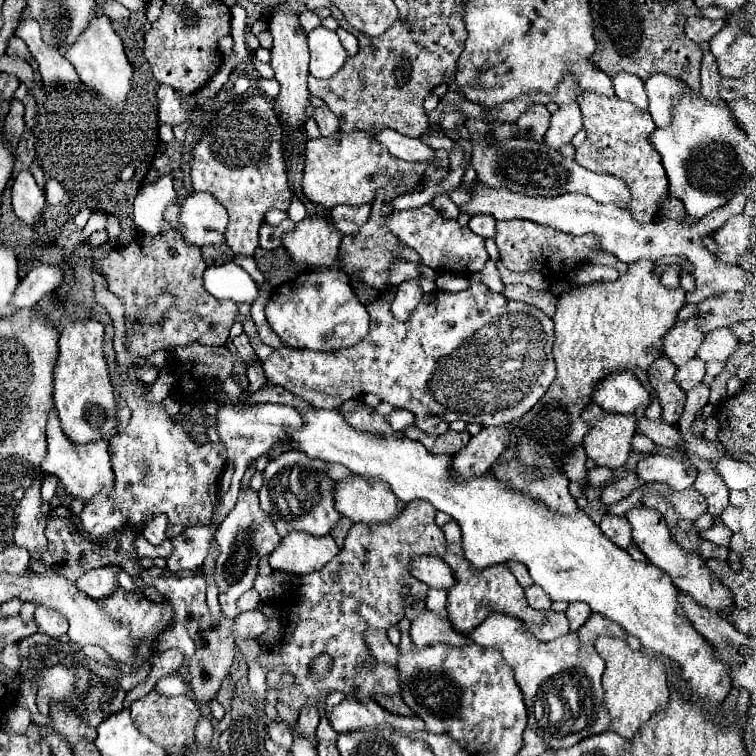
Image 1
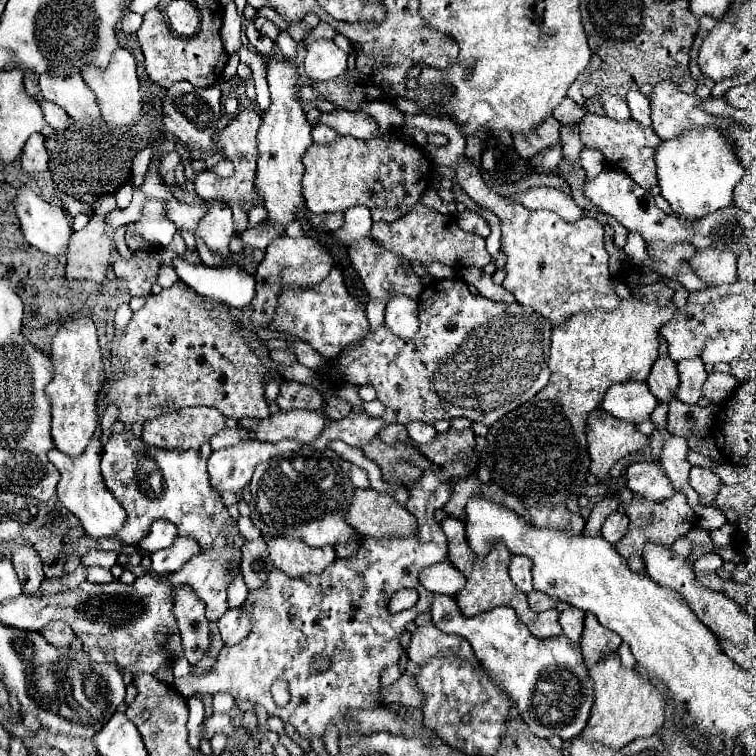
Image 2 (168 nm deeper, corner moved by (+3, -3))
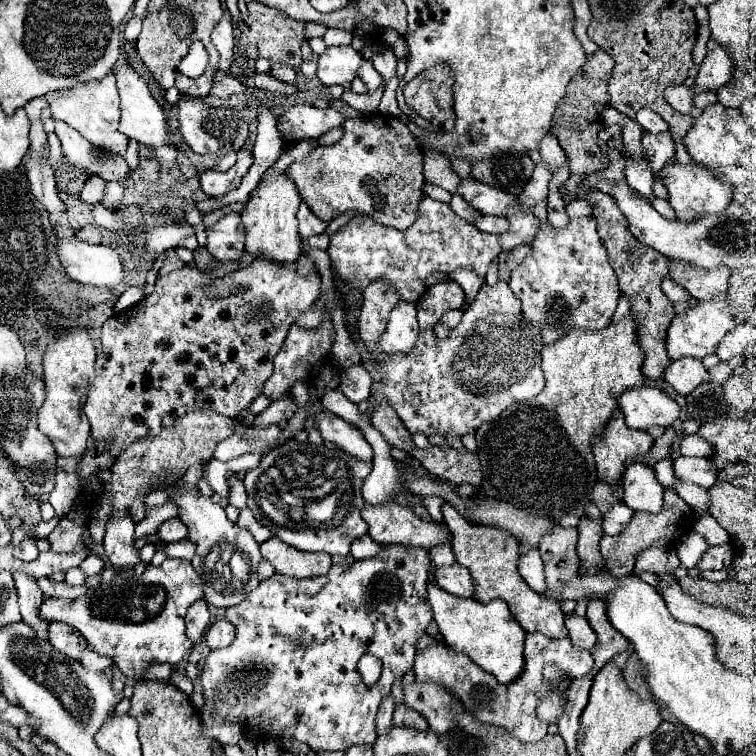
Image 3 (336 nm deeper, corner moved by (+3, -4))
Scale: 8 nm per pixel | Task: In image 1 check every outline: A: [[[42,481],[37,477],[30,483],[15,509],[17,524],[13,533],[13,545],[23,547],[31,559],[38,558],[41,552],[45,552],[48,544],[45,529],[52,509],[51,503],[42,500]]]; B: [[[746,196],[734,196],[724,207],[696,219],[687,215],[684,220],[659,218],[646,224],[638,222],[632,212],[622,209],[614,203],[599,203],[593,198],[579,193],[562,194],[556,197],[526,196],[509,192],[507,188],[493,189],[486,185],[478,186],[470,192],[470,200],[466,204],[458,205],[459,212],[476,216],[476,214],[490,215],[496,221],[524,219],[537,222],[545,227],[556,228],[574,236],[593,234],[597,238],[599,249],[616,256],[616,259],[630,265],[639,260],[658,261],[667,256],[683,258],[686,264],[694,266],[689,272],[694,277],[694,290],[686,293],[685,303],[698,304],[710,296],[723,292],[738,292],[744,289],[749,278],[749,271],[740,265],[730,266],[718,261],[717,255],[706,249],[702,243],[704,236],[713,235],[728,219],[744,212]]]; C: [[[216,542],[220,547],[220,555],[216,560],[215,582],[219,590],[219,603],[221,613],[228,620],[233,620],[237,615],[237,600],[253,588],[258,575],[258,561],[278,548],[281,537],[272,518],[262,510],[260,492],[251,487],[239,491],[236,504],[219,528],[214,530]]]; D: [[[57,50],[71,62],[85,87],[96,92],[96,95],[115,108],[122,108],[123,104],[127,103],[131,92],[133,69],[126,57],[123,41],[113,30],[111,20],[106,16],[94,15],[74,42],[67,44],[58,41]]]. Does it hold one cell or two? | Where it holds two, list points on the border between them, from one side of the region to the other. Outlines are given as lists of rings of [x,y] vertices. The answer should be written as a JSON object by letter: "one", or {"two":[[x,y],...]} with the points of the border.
{"A":"one","B":"one","C":"one","D":"one"}

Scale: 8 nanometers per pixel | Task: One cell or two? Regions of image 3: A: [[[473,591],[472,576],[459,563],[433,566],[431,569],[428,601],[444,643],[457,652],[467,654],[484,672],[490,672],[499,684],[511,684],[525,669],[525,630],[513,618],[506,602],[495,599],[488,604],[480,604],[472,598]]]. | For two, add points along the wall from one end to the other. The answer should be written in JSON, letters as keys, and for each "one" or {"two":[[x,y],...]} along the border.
{"A":{"two":[[431,582],[449,593],[471,597]]}}

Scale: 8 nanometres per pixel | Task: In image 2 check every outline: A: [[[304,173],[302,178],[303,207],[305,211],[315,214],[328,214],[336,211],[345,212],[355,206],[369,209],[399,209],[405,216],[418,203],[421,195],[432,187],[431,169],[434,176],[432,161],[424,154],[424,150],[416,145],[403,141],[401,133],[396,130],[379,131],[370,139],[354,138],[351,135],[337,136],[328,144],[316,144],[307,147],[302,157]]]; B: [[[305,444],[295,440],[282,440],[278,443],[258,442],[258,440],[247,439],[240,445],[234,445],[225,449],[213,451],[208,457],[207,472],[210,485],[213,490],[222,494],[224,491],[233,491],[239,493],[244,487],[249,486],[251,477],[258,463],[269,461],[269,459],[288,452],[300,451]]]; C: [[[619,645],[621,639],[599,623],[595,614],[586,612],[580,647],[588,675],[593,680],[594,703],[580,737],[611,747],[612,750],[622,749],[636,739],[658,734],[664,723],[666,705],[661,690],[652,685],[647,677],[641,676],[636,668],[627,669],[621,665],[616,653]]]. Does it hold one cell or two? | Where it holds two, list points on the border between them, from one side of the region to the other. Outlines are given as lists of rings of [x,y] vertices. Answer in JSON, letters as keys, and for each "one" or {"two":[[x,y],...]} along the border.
{"A":"one","B":"one","C":{"two":[[615,652],[607,654],[588,668]]}}

